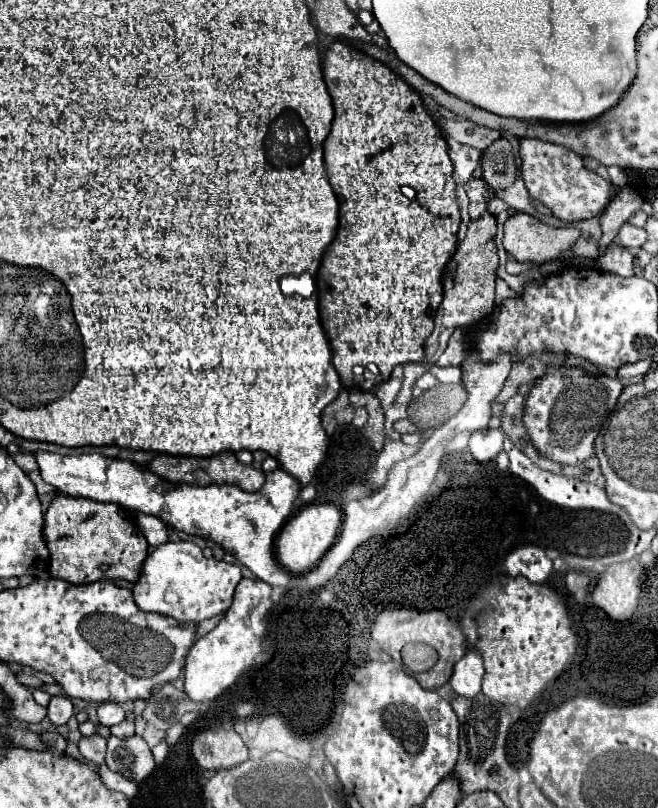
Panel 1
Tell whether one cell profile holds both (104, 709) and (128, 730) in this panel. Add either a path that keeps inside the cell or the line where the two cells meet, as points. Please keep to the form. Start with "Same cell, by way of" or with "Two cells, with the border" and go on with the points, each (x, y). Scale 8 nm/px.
Two cells, with the border (110, 729), (113, 726), (120, 724), (121, 722), (123, 722), (123, 720), (125, 720), (125, 718), (128, 718), (130, 716)

